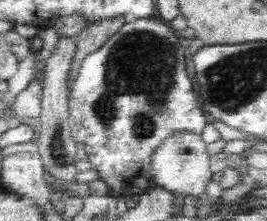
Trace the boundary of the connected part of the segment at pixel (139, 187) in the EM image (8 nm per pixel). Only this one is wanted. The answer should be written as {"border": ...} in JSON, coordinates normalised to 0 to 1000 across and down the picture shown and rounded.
{"border":[[[517,81],[502,100],[468,100],[442,131],[442,145],[431,145],[427,163],[412,163],[367,226],[315,258],[292,344],[281,348],[258,416],[258,534],[270,557],[300,557],[326,584],[333,615],[318,633],[311,697],[333,719],[341,760],[367,778],[371,805],[401,837],[408,882],[461,891],[472,905],[476,891],[521,891],[536,873],[551,873],[558,851],[569,855],[584,842],[584,833],[573,833],[577,801],[562,792],[562,706],[569,706],[577,670],[592,670],[592,652],[655,593],[712,593],[734,611],[760,606],[760,584],[775,566],[775,516],[753,480],[742,480],[734,425],[727,425],[727,380],[697,330],[697,271],[689,267],[697,213],[700,186],[674,167],[637,100],[607,100],[577,81]]]}

